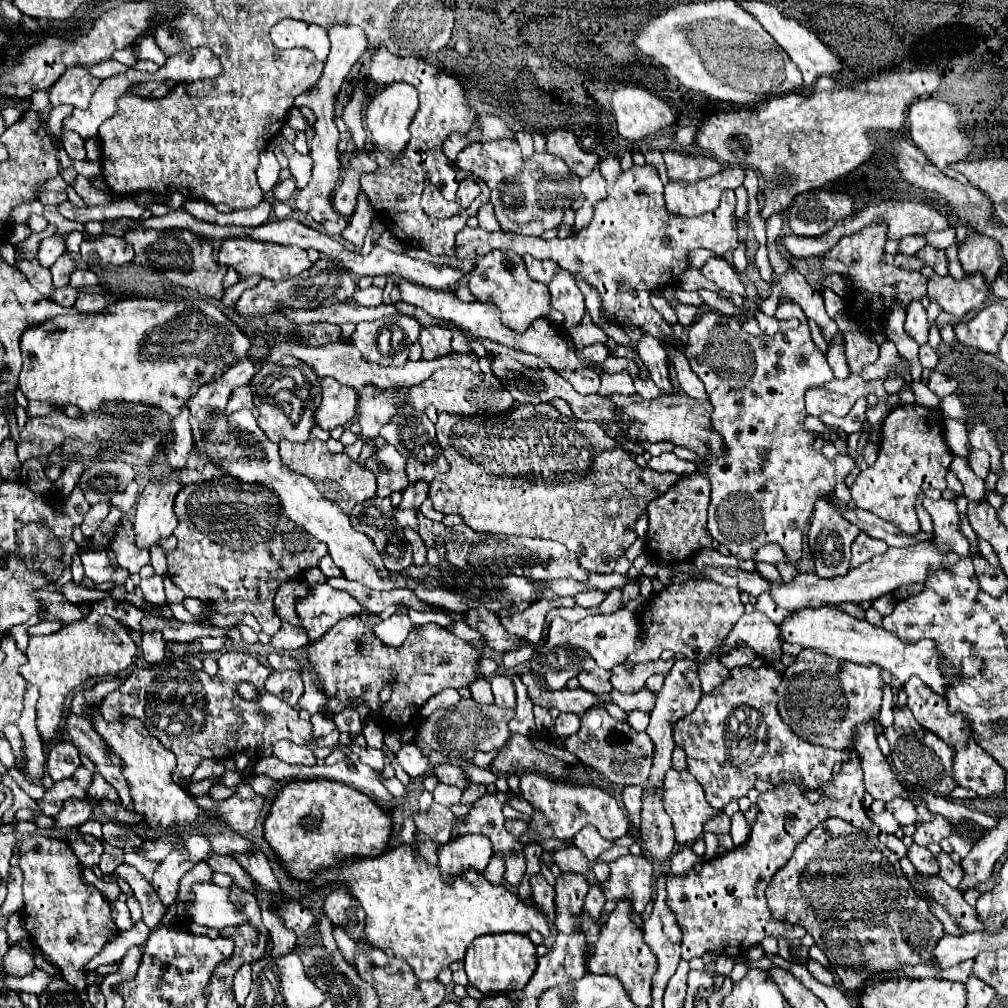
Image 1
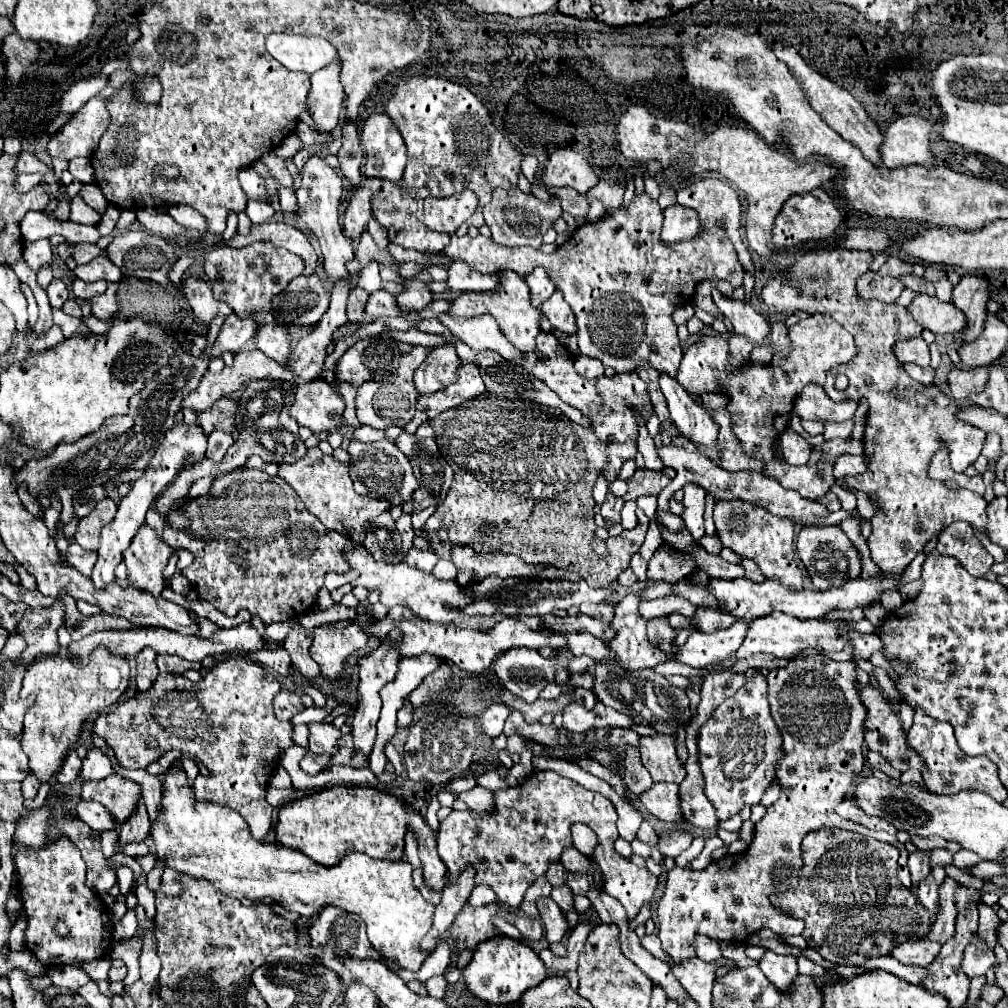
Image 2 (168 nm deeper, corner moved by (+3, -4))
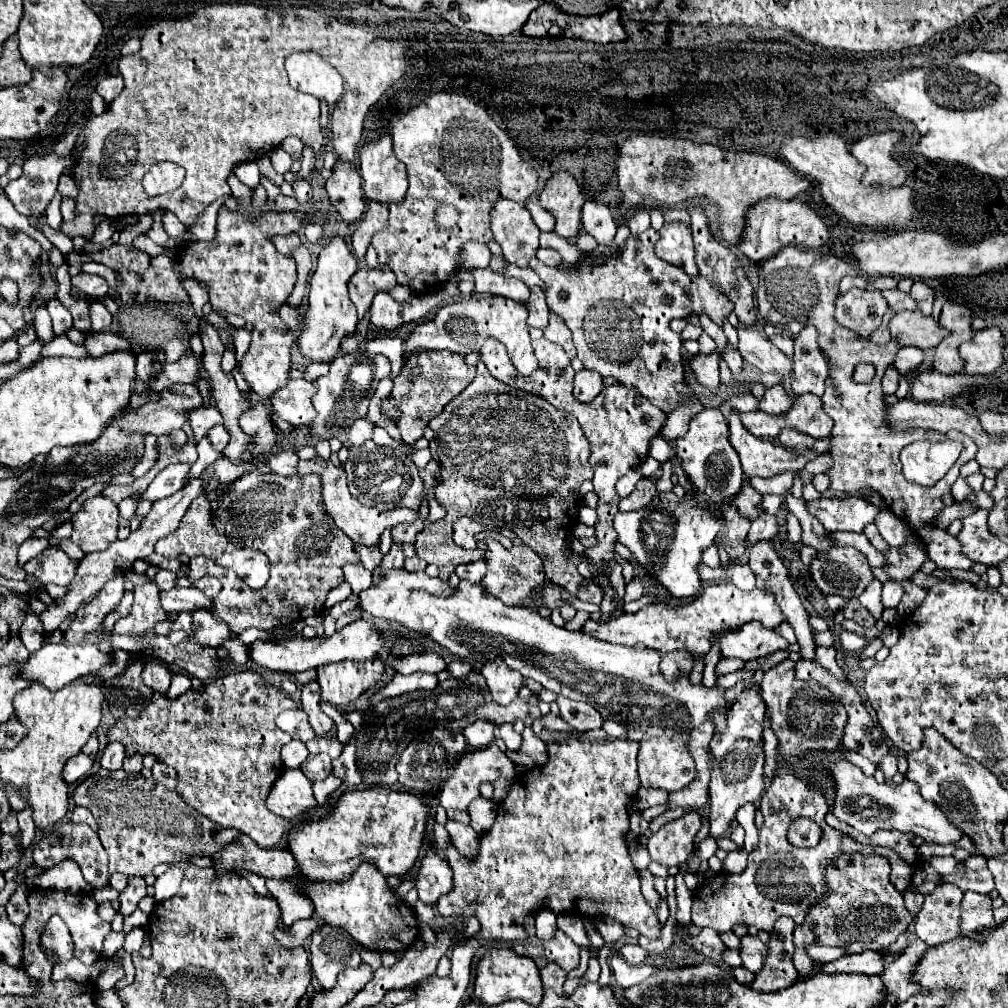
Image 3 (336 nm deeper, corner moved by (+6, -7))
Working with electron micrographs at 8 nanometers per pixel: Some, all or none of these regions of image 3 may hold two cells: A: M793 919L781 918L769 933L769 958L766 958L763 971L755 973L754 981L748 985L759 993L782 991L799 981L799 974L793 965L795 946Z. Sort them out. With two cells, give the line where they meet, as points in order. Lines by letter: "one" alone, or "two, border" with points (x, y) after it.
A: one

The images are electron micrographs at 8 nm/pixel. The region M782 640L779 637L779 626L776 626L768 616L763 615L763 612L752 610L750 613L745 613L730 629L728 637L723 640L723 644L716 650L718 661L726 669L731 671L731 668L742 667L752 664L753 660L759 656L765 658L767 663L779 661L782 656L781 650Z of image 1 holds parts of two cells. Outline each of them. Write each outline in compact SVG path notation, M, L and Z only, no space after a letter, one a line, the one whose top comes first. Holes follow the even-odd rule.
M756 609L738 619L715 654L718 657L727 655L741 643L752 648L760 658L765 658L767 663L779 661L783 654L780 648L782 640L779 637L779 626Z
M741 643L739 647L734 648L733 651L727 653L727 655L721 655L718 658L719 663L725 666L726 669L731 671L731 668L742 667L752 664L753 660L757 658L756 652Z

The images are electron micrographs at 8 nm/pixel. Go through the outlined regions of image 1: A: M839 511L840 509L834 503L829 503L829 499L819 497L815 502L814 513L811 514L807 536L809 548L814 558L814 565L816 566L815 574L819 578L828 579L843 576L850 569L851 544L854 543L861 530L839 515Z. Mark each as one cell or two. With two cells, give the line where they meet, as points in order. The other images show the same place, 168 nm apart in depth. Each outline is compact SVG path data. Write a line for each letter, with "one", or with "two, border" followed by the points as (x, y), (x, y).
A: one

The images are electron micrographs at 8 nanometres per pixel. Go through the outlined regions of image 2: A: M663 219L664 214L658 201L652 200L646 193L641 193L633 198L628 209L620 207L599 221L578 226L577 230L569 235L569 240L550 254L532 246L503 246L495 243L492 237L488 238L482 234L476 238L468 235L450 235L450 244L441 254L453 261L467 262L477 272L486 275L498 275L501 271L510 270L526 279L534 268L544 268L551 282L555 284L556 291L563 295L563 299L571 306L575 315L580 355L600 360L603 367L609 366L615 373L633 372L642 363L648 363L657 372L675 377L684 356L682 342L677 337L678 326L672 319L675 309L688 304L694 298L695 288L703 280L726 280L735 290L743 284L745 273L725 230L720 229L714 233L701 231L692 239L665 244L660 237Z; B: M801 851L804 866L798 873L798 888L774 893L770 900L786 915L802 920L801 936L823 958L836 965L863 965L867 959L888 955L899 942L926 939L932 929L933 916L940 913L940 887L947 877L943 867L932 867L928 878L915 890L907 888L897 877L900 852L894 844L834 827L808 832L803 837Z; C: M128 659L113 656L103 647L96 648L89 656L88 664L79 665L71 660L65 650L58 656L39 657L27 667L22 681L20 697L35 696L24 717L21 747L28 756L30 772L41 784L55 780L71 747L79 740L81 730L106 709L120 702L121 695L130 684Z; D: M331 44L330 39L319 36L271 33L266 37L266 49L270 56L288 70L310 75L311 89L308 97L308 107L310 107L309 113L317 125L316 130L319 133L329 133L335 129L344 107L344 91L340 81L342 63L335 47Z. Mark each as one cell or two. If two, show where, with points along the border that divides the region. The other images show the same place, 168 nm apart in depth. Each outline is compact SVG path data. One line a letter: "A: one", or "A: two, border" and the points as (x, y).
A: one
B: two, border (915, 890), (915, 896), (918, 901), (933, 915)
C: one
D: two, border (338, 60), (318, 69), (310, 75)

